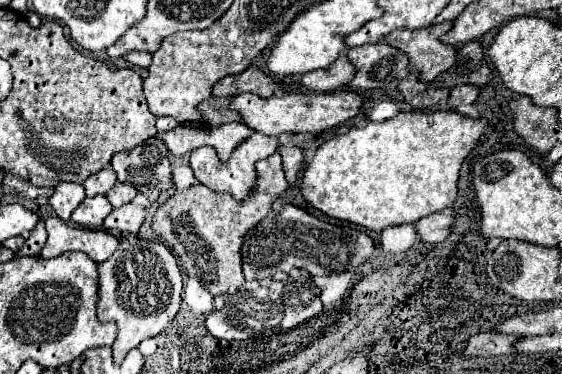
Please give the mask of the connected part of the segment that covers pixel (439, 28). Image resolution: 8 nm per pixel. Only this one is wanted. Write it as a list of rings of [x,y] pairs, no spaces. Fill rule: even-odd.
[[[444,21],[440,25],[422,27],[416,31],[400,29],[386,35],[384,43],[400,49],[410,61],[410,71],[418,71],[420,81],[428,83],[434,77],[438,77],[442,71],[452,67],[456,61],[456,49],[440,43],[438,39],[450,27],[452,23]]]

